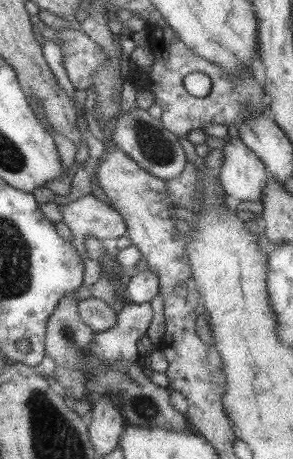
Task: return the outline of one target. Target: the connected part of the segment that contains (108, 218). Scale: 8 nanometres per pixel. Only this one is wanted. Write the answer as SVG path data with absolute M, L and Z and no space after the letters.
M92 195L80 197L68 205L57 205L62 223L72 234L72 245L81 259L86 259L84 240L94 237L117 239L126 236L126 225L120 214Z

